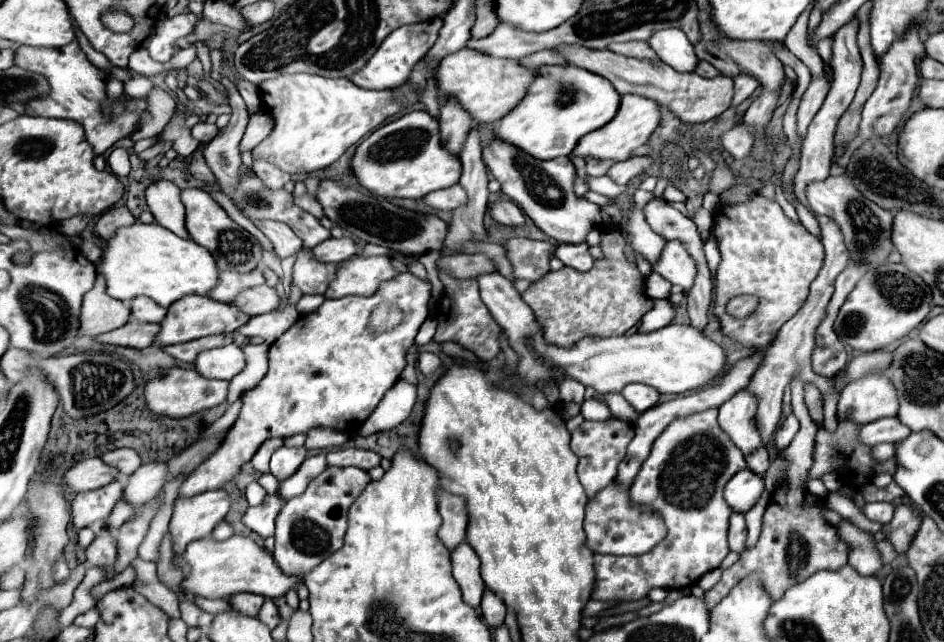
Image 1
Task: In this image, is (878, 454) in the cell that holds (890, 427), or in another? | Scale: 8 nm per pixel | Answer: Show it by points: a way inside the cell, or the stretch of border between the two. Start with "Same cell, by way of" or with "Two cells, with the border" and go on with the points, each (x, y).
Two cells, with the border (871, 447), (883, 443), (895, 444)

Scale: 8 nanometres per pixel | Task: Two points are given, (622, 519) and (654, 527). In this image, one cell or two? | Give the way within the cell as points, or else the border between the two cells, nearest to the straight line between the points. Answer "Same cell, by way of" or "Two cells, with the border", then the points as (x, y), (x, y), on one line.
Same cell, by way of (638, 522)

